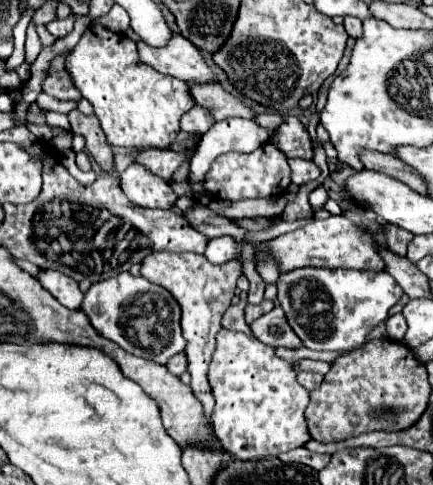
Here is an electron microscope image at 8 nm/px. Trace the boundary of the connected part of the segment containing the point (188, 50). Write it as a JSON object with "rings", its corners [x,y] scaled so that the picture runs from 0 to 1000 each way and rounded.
{"rings":[[[397,68],[388,80],[388,97],[342,97],[342,89],[319,85],[323,126],[356,138],[360,146],[379,146],[420,167],[499,167],[494,151],[471,130],[462,105],[434,89],[416,68]]]}

